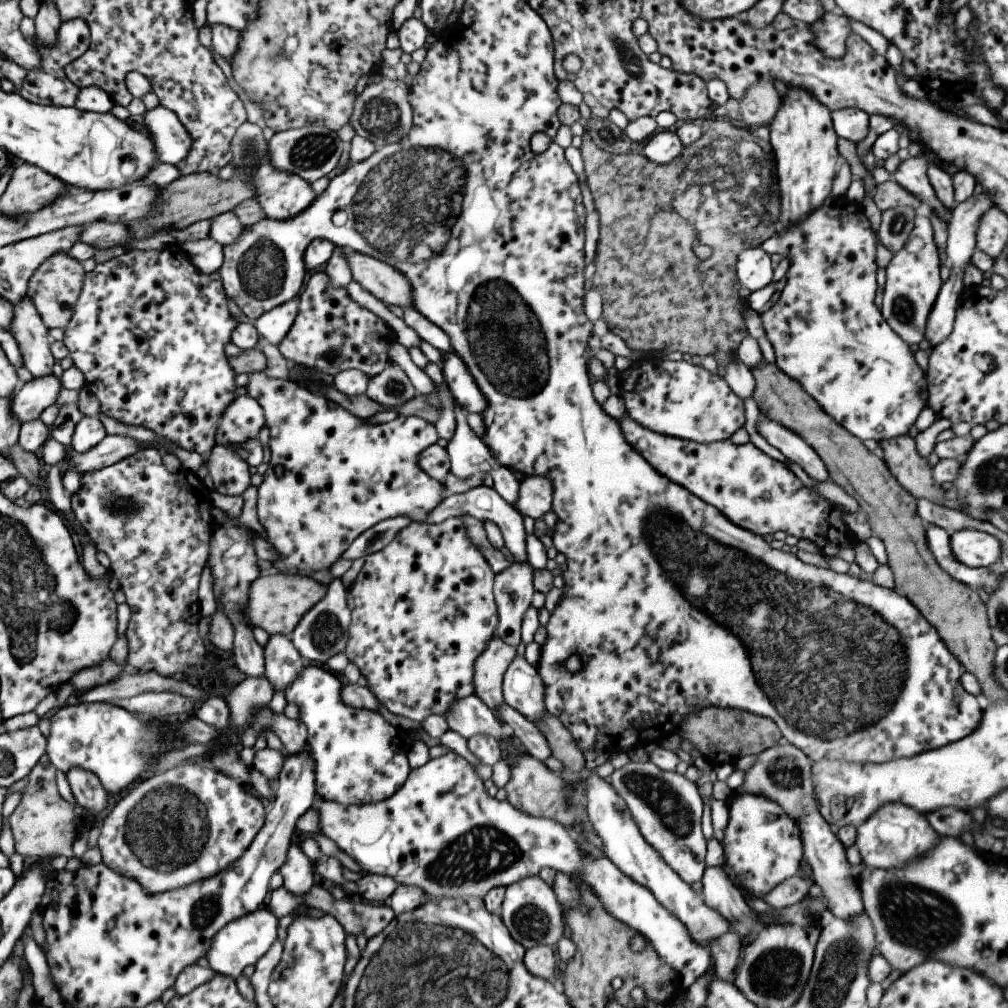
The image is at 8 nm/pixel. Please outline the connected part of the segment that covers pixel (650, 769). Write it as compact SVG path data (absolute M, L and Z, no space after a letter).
M651 761L632 762L613 770L607 777L611 788L625 802L643 840L659 852L663 862L685 882L695 884L702 878L705 864L705 839L699 827L702 800L698 785L673 771L663 771Z

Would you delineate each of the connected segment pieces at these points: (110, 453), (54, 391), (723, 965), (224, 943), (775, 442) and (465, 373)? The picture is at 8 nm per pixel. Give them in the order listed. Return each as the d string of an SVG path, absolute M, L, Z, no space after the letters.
M106 435L87 452L73 452L69 460L66 460L63 470L73 468L75 474L85 474L91 470L111 466L131 455L135 456L139 449L137 442L127 436Z
M53 374L21 383L9 404L11 416L15 416L17 422L21 423L37 419L44 408L54 404L61 388L61 382Z
M725 932L709 942L707 950L714 964L715 978L723 982L732 982L734 979L733 970L739 960L741 950L741 939L737 934Z
M265 905L245 916L228 922L221 930L217 930L215 936L211 938L211 946L209 946L209 950L204 956L207 960L207 966L217 974L235 980L237 976L241 975L241 970L245 966L249 966L249 964L254 966L255 962L261 958L261 955L271 948L271 944L277 940L277 927L278 918L273 916Z
M763 416L758 417L756 430L758 435L765 438L773 448L777 448L785 459L800 466L809 478L818 483L830 480L819 456L800 436Z
M443 352L443 362L441 362L441 372L443 373L443 382L447 386L453 400L463 408L463 411L475 412L481 415L485 410L487 402L483 394L479 392L477 384L467 366L454 352Z

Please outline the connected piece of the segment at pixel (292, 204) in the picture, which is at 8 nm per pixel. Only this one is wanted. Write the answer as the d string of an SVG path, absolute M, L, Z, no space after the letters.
M245 121L235 130L235 134L231 138L232 158L229 162L234 168L232 179L244 179L245 182L253 184L253 188L255 188L254 199L264 212L265 217L271 218L271 220L287 220L287 218L293 218L299 212L303 212L316 196L311 190L310 183L301 180L297 174L285 172L285 170L275 170L269 164L267 140L263 138L261 129L261 124Z

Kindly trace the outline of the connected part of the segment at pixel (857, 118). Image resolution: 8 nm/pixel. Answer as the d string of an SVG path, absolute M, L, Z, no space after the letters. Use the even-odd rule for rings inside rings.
M841 108L830 113L833 130L837 137L857 144L867 132L869 115L859 108Z

